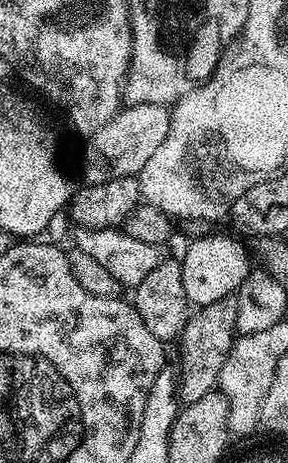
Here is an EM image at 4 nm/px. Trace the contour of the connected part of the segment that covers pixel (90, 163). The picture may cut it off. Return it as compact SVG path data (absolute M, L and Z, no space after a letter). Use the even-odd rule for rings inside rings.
M134 103L122 106L107 125L103 125L85 143L85 179L86 184L111 181L115 177L140 176L143 165L151 161L151 153L163 145L163 137L169 132L168 106L143 105Z

